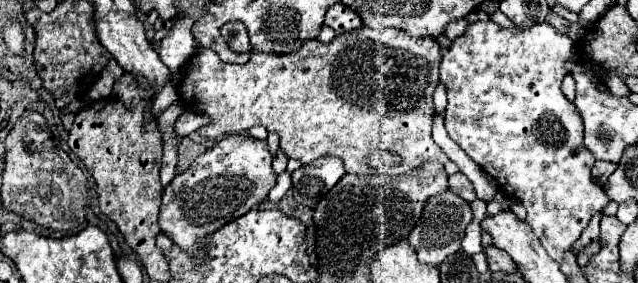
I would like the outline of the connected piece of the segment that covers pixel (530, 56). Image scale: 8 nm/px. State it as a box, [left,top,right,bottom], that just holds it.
[440,20,610,262]

